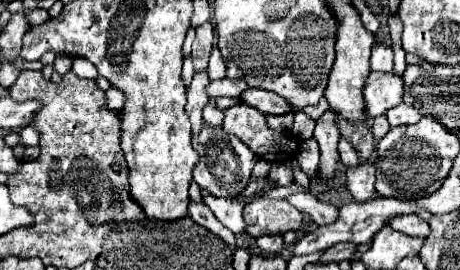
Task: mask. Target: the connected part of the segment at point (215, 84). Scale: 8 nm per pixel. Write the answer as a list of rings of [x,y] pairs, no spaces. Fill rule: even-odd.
[[[219,79],[219,81],[211,81],[209,87],[207,87],[207,95],[209,99],[215,99],[219,95],[225,95],[225,97],[239,97],[241,91],[245,91],[247,85],[245,81],[241,79]]]

